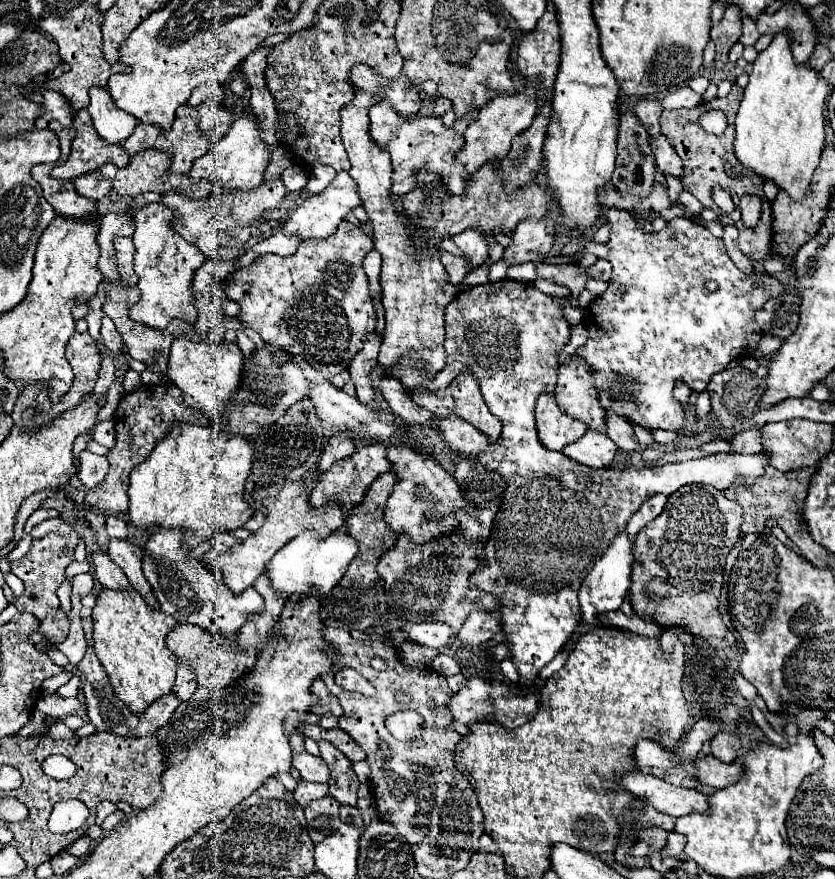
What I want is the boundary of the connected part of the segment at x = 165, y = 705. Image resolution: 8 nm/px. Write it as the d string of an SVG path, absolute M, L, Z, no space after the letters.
M83 618L83 630L85 630L85 638L87 638L87 652L79 664L79 670L85 674L85 686L83 686L83 692L85 692L85 702L87 702L87 718L89 722L97 728L97 732L111 732L115 736L127 736L127 738L135 738L135 736L147 736L147 734L155 734L159 728L163 728L171 714L175 712L175 708L179 706L179 698L169 692L165 694L165 698L159 698L157 702L153 702L143 714L135 716L127 710L127 706L115 698L111 686L109 686L109 680L105 676L105 670L103 666L99 664L95 652L93 652L93 620L91 618Z

